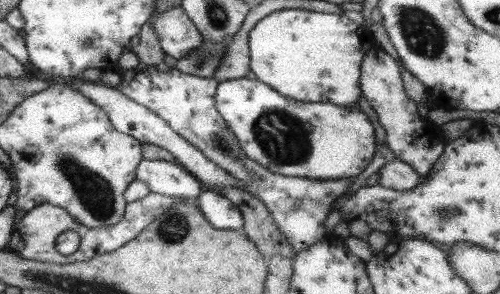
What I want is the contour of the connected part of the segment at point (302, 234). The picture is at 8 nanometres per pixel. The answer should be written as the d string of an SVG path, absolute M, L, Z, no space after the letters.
M165 62L155 65L140 63L133 69L121 69L121 74L121 81L117 85L119 91L161 117L177 135L189 141L195 149L201 150L219 169L241 181L245 191L258 197L268 207L295 255L329 236L323 228L323 223L333 209L332 203L351 187L353 177L337 181L319 181L281 176L249 159L217 111L215 96L219 81L215 77L189 75L176 67L169 67Z

